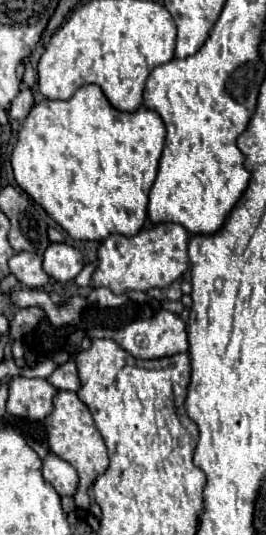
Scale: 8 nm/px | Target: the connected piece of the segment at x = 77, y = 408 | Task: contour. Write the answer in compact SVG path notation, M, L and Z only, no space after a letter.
M58 391L54 397L54 411L44 419L44 427L48 433L48 443L54 455L60 459L68 461L80 477L80 487L78 487L74 502L77 508L88 510L90 499L88 497L88 487L106 471L108 467L108 451L104 445L102 435L98 433L90 409L78 399L74 391Z

